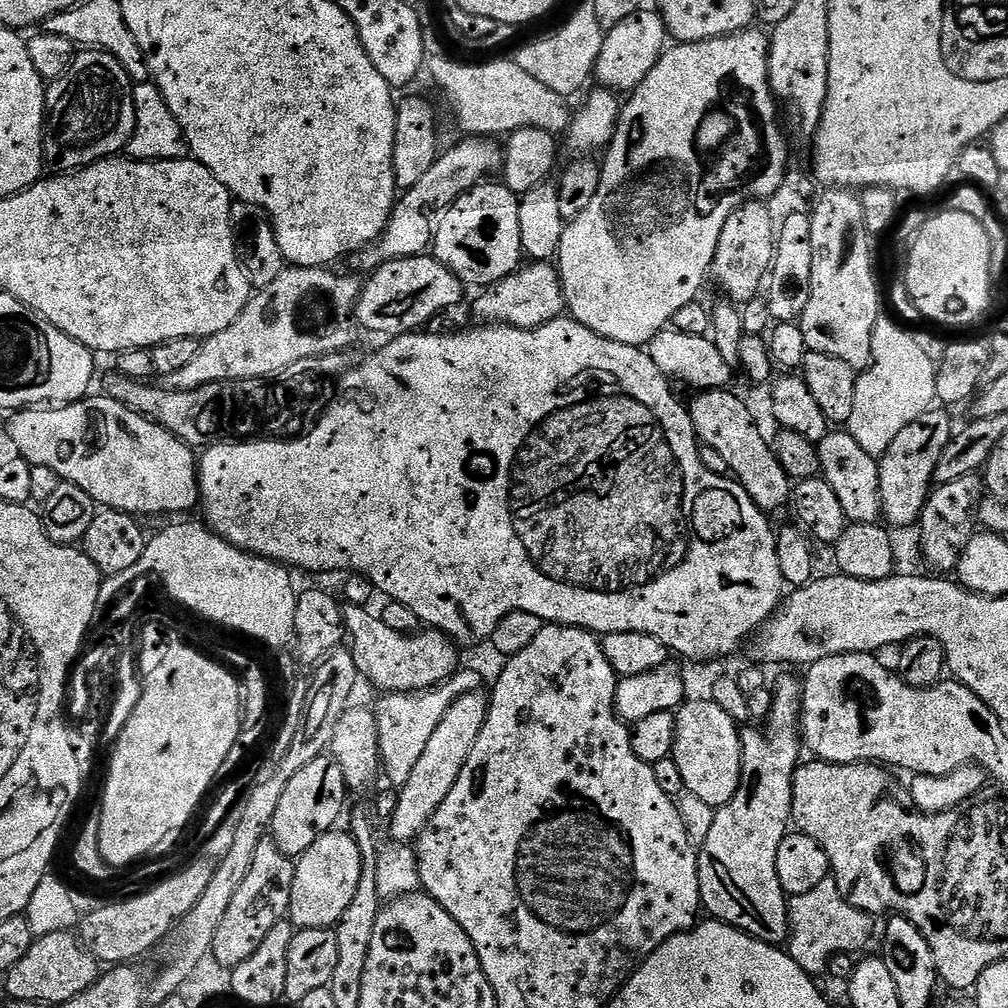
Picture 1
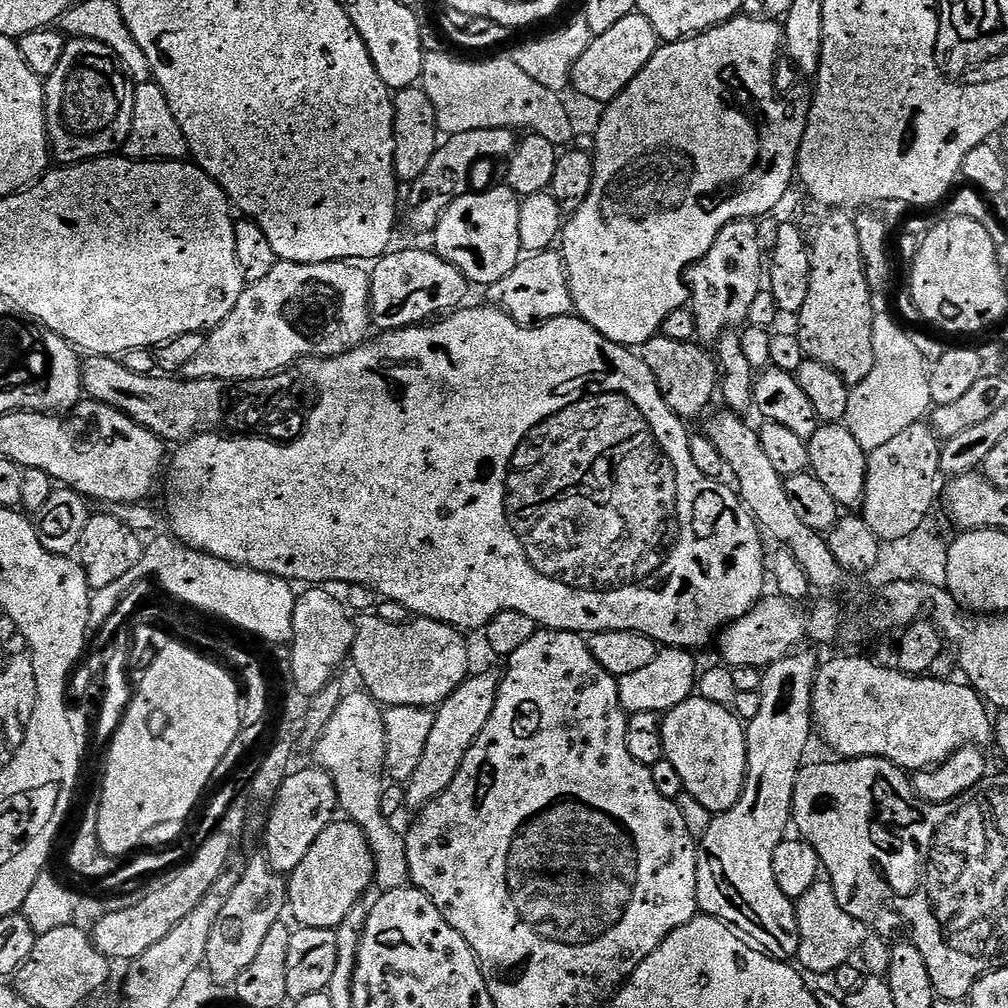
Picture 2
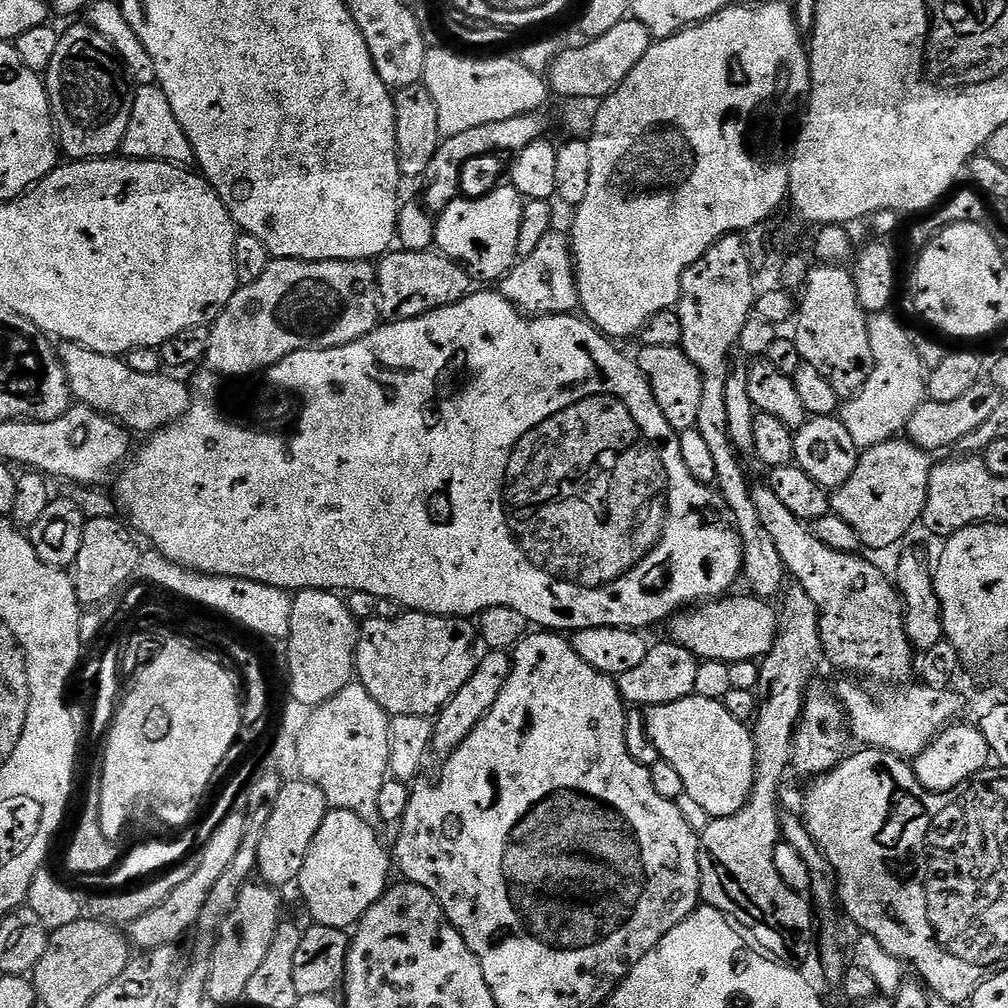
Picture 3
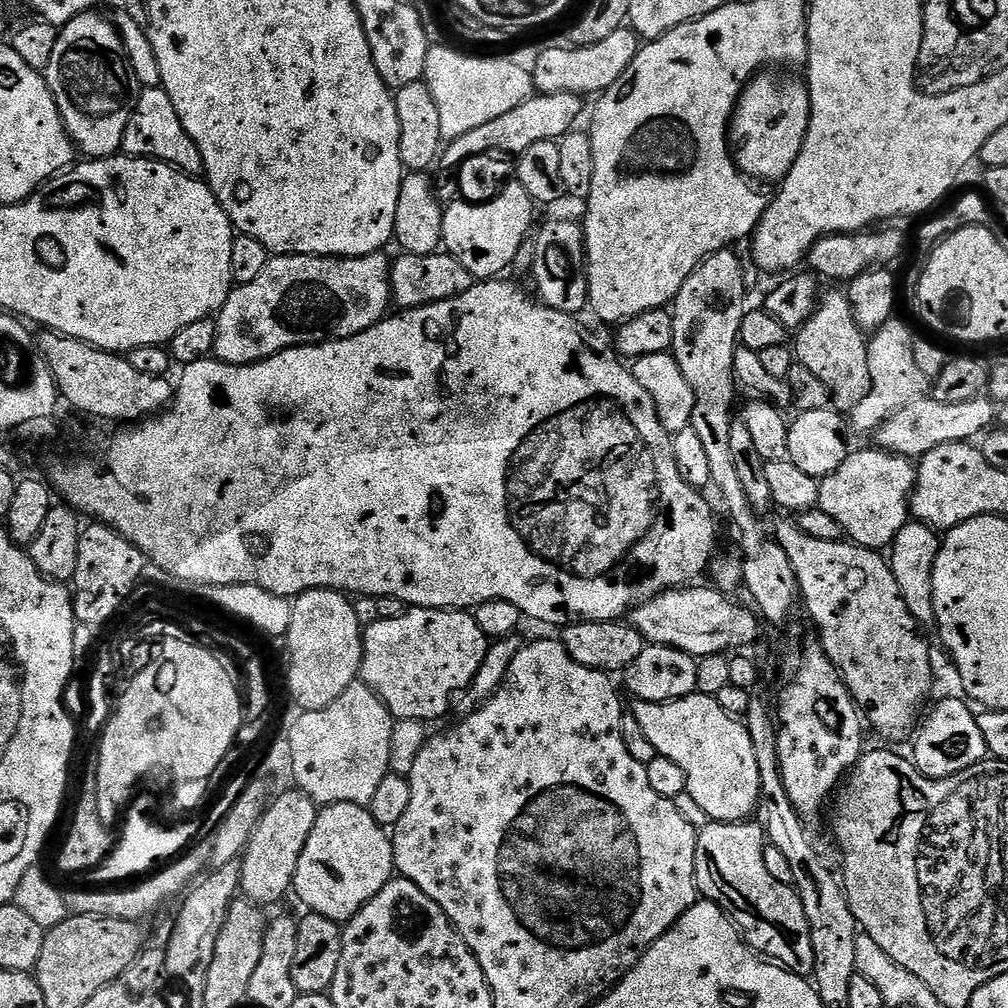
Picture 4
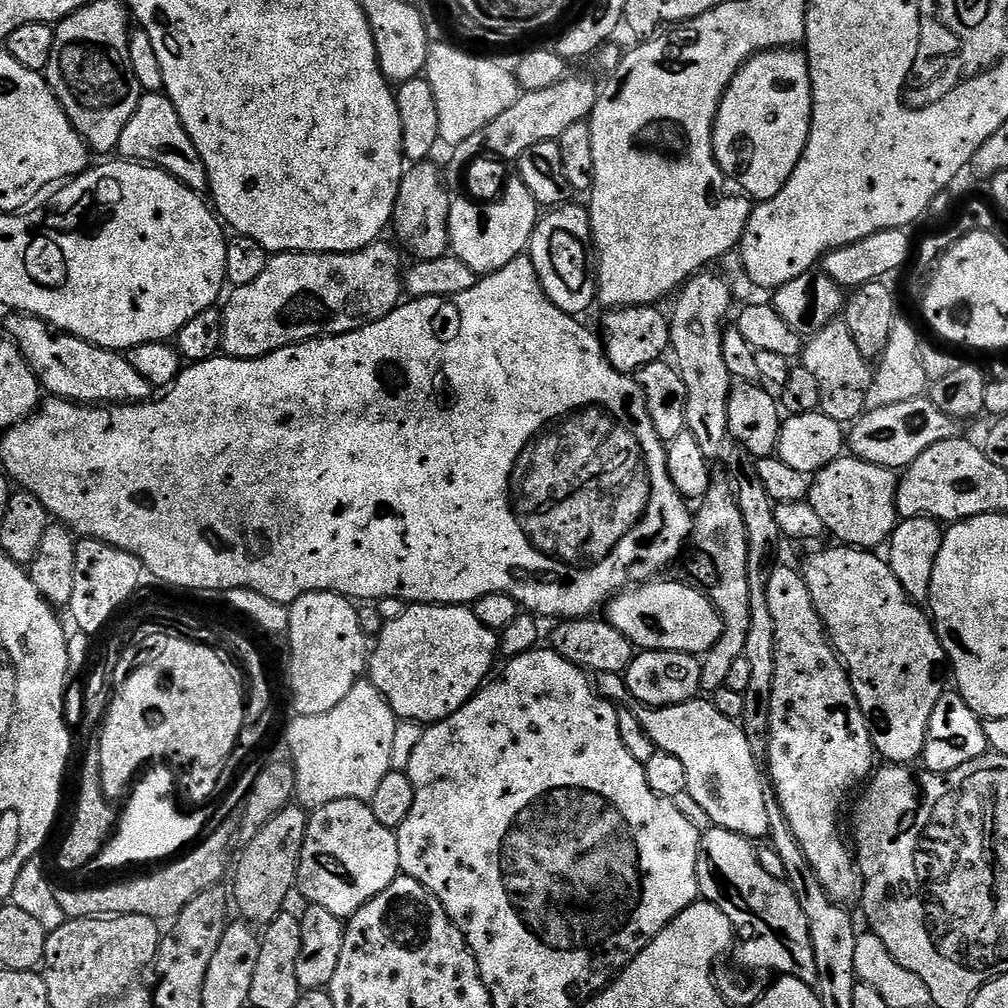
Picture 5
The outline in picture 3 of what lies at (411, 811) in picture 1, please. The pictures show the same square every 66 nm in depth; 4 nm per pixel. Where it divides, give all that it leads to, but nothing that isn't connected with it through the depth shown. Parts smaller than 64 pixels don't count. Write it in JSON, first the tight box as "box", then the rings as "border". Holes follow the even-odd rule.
{"box":[430,650,512,758],"border":[[[488,650],[483,654],[485,656],[479,657],[476,669],[470,675],[470,680],[458,690],[456,696],[452,696],[446,702],[439,715],[435,717],[430,748],[433,753],[436,751],[440,758],[447,758],[455,748],[462,746],[464,739],[486,718],[494,702],[498,702],[498,694],[502,694],[502,686],[506,686],[510,678],[512,657],[508,652]]]}

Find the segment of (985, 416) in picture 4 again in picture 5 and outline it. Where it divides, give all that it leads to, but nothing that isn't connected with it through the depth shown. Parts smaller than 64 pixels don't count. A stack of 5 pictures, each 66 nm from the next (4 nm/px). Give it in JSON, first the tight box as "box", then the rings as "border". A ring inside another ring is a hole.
{"box":[846,398,957,470],"border":[[[921,398],[898,402],[894,406],[868,408],[851,425],[846,444],[851,455],[860,460],[883,468],[903,470],[914,462],[914,458],[918,458],[918,454],[922,454],[922,450],[930,450],[934,442],[953,439],[957,435],[956,428],[957,421],[938,410],[938,406],[934,406],[930,398]]]}

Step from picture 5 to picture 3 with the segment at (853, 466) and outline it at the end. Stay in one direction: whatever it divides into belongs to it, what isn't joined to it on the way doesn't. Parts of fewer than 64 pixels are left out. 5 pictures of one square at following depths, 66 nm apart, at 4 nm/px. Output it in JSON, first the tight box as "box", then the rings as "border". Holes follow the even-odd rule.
{"box":[831,438,933,548],"border":[[[893,438],[873,448],[865,448],[861,451],[854,474],[850,474],[842,487],[831,493],[831,511],[858,530],[861,543],[866,548],[892,548],[915,524],[921,523],[933,467],[933,457],[907,438]]]}

